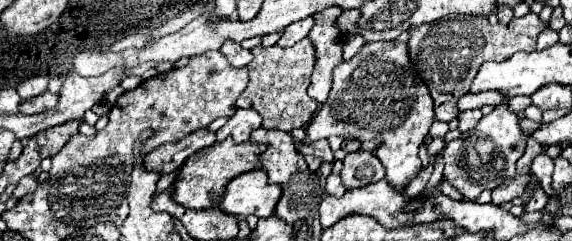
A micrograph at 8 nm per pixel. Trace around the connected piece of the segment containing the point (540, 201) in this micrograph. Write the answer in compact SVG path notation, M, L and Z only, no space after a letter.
M537 183L533 189L531 189L531 199L525 203L525 211L541 211L547 203L547 195L543 191L543 187Z

